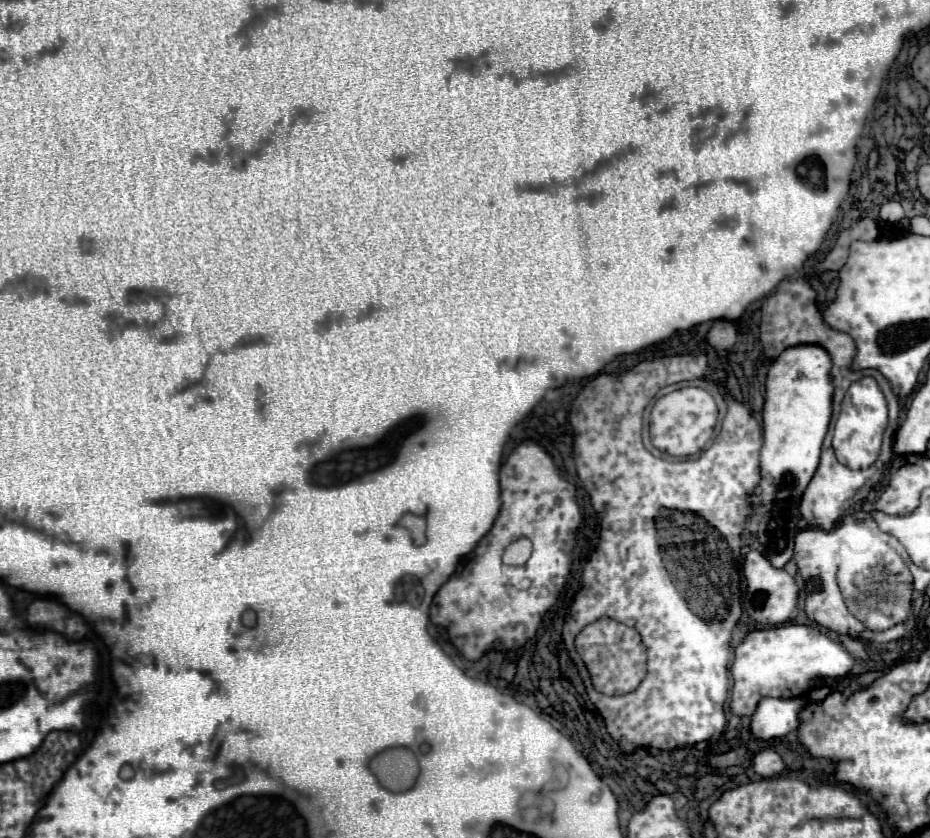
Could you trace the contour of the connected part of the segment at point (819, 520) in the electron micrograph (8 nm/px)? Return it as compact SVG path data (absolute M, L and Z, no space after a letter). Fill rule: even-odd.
M828 433L828 437L824 439L824 445L822 445L822 457L820 457L820 465L808 485L808 489L804 491L802 495L802 503L800 503L800 513L804 519L808 519L810 525L814 527L820 527L820 529L832 529L836 525L836 521L846 513L846 503L856 495L856 491L866 485L866 481L874 475L876 467L870 467L866 471L852 471L848 469L846 465L842 465L834 451L832 451L832 433Z

